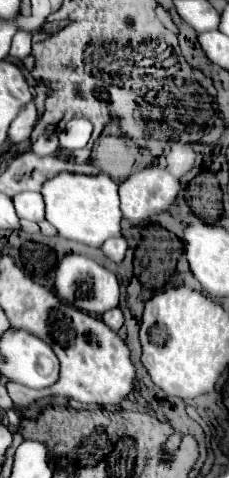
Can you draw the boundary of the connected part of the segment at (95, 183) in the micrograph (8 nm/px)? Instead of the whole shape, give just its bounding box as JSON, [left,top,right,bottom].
[41,172,121,248]

